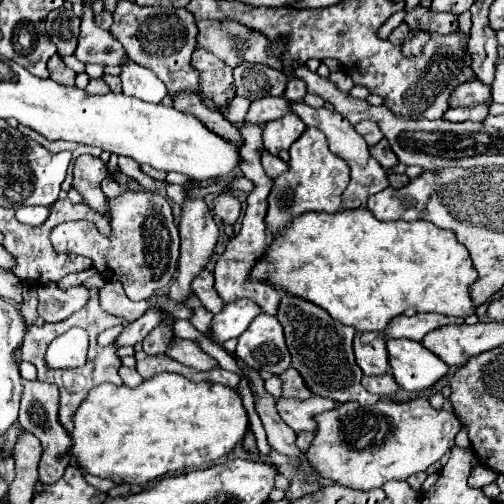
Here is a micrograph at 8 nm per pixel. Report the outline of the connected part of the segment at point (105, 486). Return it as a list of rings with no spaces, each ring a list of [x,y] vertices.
[[[84,472],[84,478],[94,486],[94,488],[98,488],[100,492],[108,492],[110,488],[116,488],[116,486],[120,486],[120,484],[114,484],[112,480],[106,480],[106,478],[96,478],[96,476],[86,476],[86,472]]]

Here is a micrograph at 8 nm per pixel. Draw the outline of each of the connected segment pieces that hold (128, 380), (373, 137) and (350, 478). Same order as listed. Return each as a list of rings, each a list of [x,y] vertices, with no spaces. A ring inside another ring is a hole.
[[[126,366],[120,368],[120,378],[124,380],[126,386],[140,386],[144,382],[142,376],[136,372],[136,368],[126,368]]]
[[[364,120],[364,122],[358,122],[354,128],[366,140],[368,146],[374,146],[374,144],[378,144],[382,140],[382,132],[380,132],[380,128],[374,122]]]
[[[422,398],[406,404],[380,400],[368,408],[340,404],[336,410],[318,414],[316,420],[316,438],[306,452],[312,470],[338,486],[364,492],[382,488],[388,480],[406,480],[426,470],[452,448],[454,436],[462,428],[454,412],[434,410]]]

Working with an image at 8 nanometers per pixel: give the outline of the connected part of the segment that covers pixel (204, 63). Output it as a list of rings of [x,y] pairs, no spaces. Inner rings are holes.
[[[204,48],[194,50],[192,66],[200,72],[200,94],[212,100],[224,114],[228,110],[228,104],[236,96],[232,68]]]

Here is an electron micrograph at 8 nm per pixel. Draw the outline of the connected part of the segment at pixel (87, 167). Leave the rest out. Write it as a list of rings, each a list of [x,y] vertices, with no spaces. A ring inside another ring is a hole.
[[[94,156],[76,158],[72,188],[82,194],[84,204],[88,204],[100,216],[108,218],[110,216],[108,198],[100,190],[100,182],[104,178],[106,178],[106,164],[100,158],[94,158]]]

